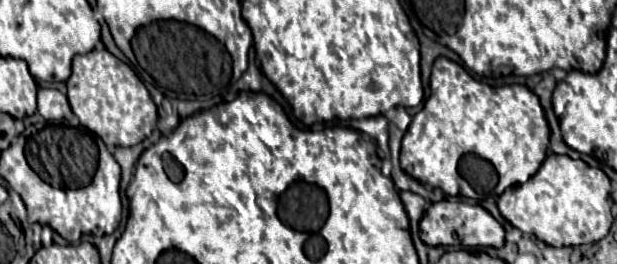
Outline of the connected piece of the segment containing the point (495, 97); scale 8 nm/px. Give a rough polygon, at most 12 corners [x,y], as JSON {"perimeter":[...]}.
{"perimeter":[[438,57],[402,139],[420,183],[476,201],[526,183],[550,127],[524,85]]}

